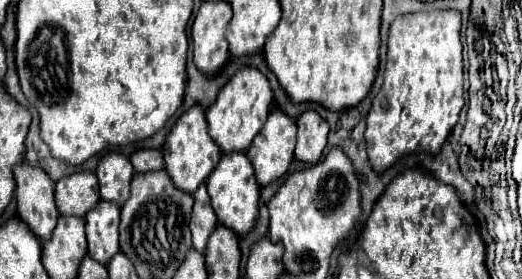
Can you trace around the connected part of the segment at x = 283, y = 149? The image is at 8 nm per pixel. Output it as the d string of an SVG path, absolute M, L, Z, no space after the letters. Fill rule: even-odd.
M273 109L263 131L255 135L255 143L247 149L247 157L255 169L257 183L267 187L283 177L293 161L297 127L295 121L279 109Z

